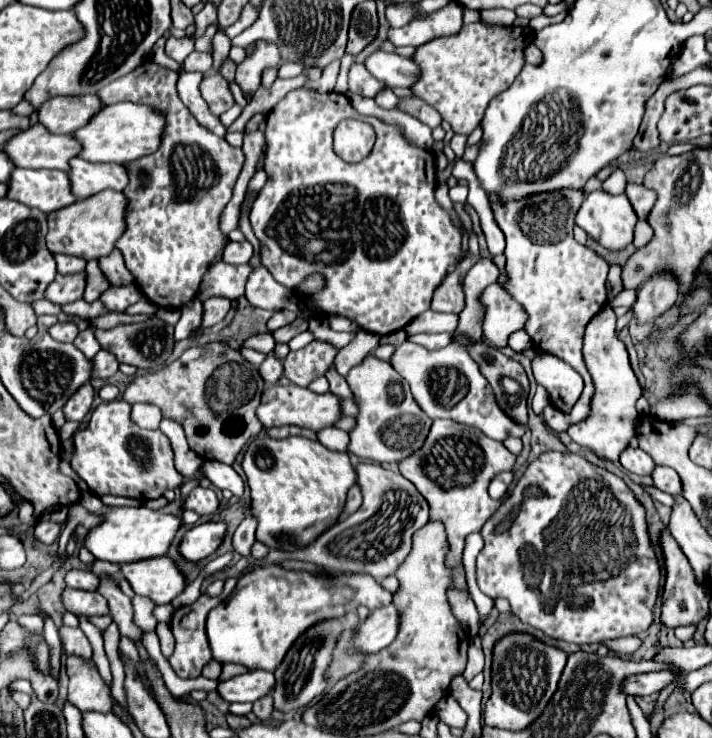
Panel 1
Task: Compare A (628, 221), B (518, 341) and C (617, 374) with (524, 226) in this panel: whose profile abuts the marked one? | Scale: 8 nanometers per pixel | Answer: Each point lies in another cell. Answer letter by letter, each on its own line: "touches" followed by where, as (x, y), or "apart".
A: touches (578, 209)
B: touches (529, 336)
C: touches (586, 368)

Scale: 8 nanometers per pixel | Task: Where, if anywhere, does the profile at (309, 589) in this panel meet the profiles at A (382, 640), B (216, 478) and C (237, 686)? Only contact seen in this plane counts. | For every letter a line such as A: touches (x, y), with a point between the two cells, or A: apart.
A: touches (381, 606)
B: apart
C: touches (260, 668)

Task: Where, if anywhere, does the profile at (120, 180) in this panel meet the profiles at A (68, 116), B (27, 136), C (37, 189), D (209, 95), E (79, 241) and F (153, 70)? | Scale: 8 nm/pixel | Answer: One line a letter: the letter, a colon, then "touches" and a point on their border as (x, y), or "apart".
A: apart
B: touches (70, 162)
C: touches (70, 186)
D: apart
E: touches (99, 192)
F: touches (128, 176)

